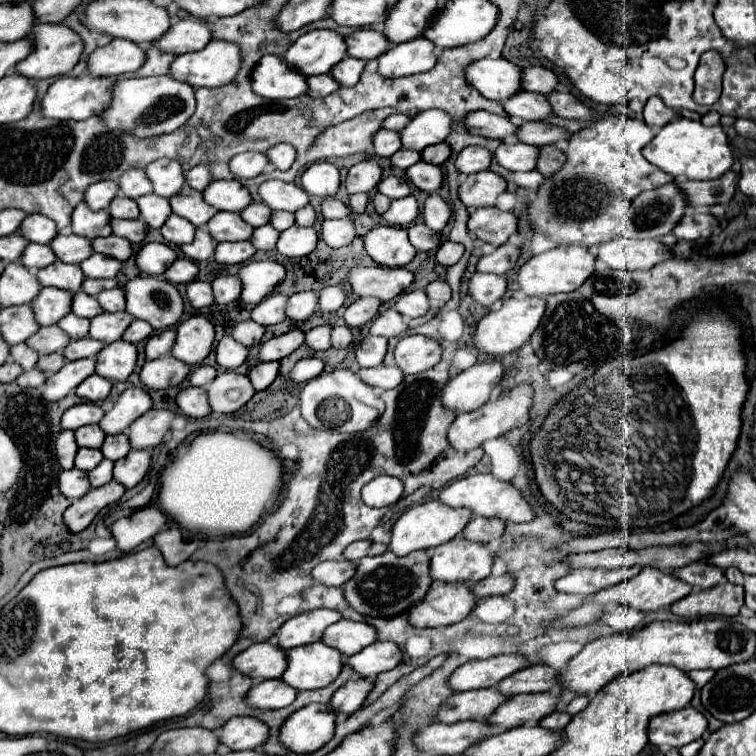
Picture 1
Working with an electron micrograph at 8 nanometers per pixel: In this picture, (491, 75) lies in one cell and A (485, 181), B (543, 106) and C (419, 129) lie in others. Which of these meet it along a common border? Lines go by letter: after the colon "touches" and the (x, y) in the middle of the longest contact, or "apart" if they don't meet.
A: apart
B: touches (510, 95)
C: apart

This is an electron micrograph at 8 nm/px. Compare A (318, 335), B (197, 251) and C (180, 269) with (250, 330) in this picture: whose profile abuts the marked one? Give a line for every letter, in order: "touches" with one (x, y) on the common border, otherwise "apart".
A: apart
B: apart
C: apart

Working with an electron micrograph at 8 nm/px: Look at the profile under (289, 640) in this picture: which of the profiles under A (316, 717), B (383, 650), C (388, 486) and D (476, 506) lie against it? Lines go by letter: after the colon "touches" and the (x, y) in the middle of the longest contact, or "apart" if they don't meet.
A: apart
B: apart
C: apart
D: apart

